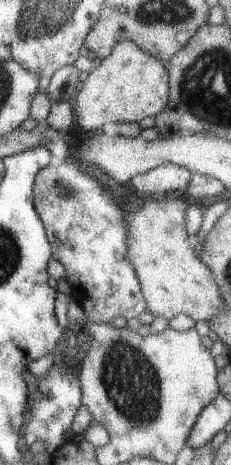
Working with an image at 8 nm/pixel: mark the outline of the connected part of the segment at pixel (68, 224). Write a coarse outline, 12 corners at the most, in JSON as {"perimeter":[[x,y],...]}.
{"perimeter":[[77,159],[35,175],[35,214],[80,325],[146,309],[125,212]]}

